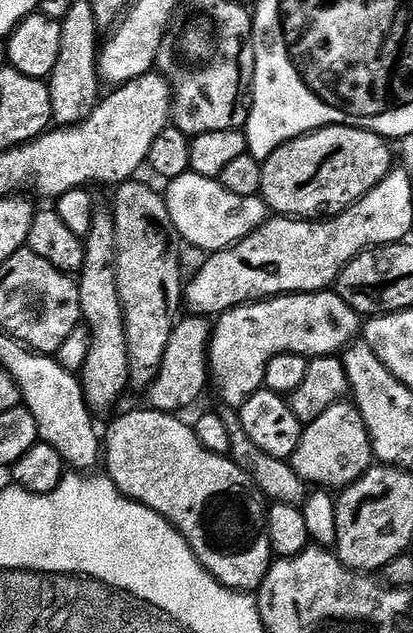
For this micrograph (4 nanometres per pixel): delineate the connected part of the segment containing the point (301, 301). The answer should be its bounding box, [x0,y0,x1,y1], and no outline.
[208,292,360,408]

